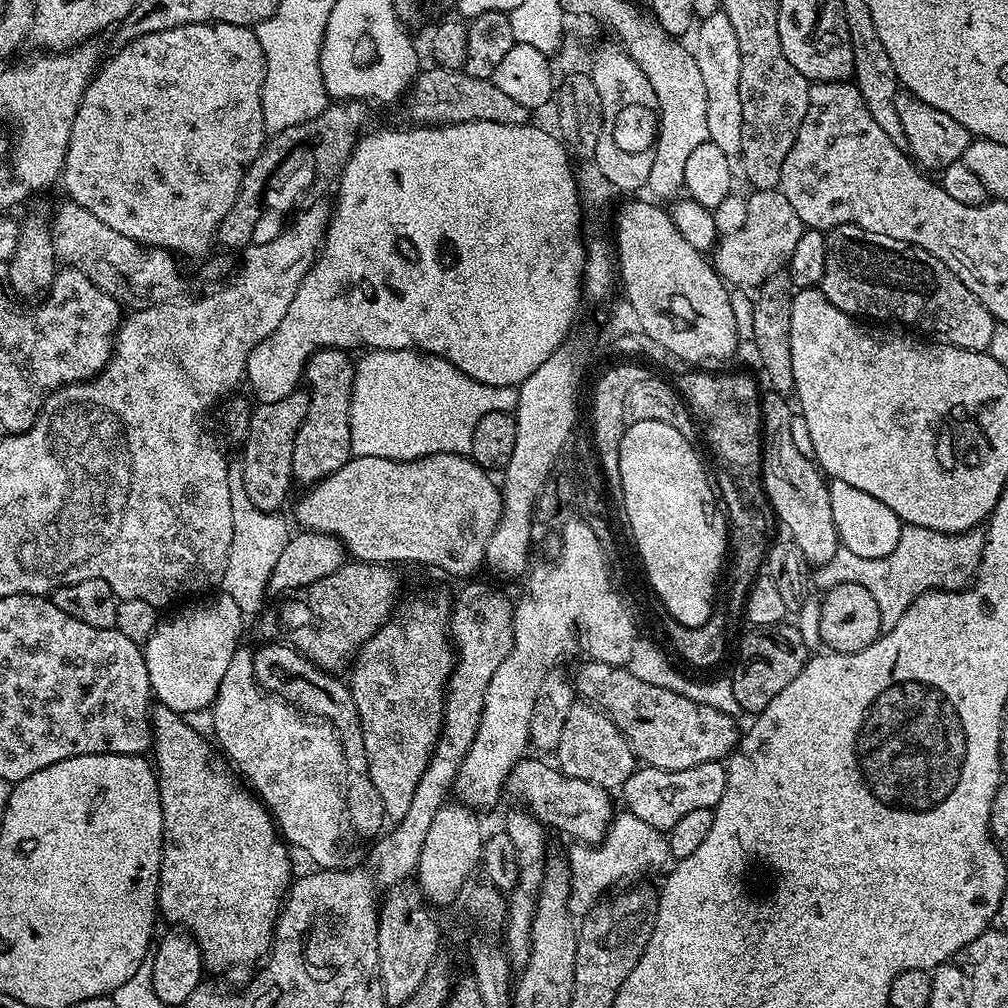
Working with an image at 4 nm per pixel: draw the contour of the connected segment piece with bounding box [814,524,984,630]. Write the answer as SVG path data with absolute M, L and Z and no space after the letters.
M904 524L901 540L892 554L882 558L862 558L846 547L836 549L830 562L819 565L814 572L814 584L827 590L839 584L866 586L878 606L880 627L887 630L898 626L898 618L906 614L909 606L927 592L943 590L959 592L976 579L976 571L982 562L984 532L979 527L968 532L946 533L922 526Z

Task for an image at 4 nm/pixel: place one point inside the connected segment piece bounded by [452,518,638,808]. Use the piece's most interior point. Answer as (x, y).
(574, 596)

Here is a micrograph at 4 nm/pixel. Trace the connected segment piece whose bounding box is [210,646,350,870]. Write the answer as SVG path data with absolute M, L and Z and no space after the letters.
M240 646L230 666L226 666L222 686L218 686L216 701L210 709L211 735L214 740L216 735L219 751L234 768L236 763L235 771L272 813L281 837L293 849L301 848L316 863L313 865L317 869L339 869L340 847L344 844L344 835L350 832L344 798L344 744L340 733L327 720L300 713L286 701L279 700L276 697L279 695L265 690L254 678L252 654L251 647Z

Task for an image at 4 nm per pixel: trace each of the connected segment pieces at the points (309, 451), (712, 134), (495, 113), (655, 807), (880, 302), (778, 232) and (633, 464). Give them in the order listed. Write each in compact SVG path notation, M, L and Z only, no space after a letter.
M321 348L312 353L304 365L303 379L308 380L308 413L300 423L292 451L292 479L300 486L311 486L324 480L334 470L352 459L350 442L350 402L356 366L353 357L339 348Z
M721 10L703 17L695 29L695 36L694 55L698 62L698 70L702 73L702 82L706 86L706 130L708 131L708 138L727 156L739 157L742 146L742 98L738 94L740 55L738 54L738 38L734 35L734 26L730 26L730 18L726 18L726 14Z
M428 66L411 81L406 93L409 121L420 126L463 126L470 122L494 122L498 126L514 128L529 123L530 110L498 90L491 80L470 78L458 68Z
M718 760L690 766L690 770L662 770L640 766L622 785L623 807L632 812L634 818L642 818L642 822L650 826L667 830L674 826L674 822L679 822L684 815L691 814L693 810L714 810L722 798L722 790L726 790L727 777L727 767Z
M856 224L827 229L824 241L826 270L818 287L838 310L872 322L897 320L900 324L917 324L921 333L929 332L924 334L966 350L983 352L990 346L990 338L998 327L996 321L934 254L898 238L886 238L886 234L867 232Z
M776 188L756 190L751 194L753 196L747 197L748 209L742 228L716 244L714 267L725 284L756 290L769 274L779 272L787 265L806 229L798 214L794 214L790 202L786 202L786 198Z
M634 422L624 429L618 454L623 519L636 528L636 541L644 552L647 572L652 572L652 587L666 611L682 626L701 627L714 611L718 581L726 563L728 526L725 513L718 503L714 484L708 481L708 472L692 449L689 437L666 426L666 422Z

